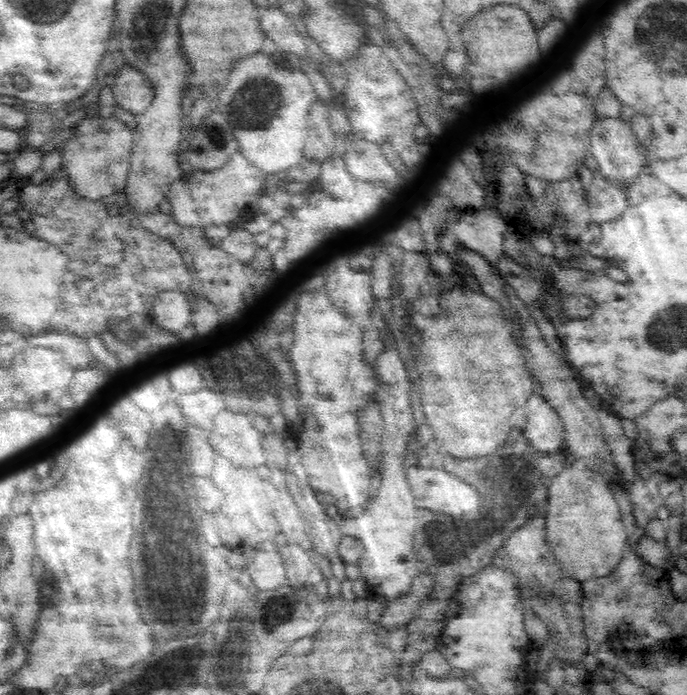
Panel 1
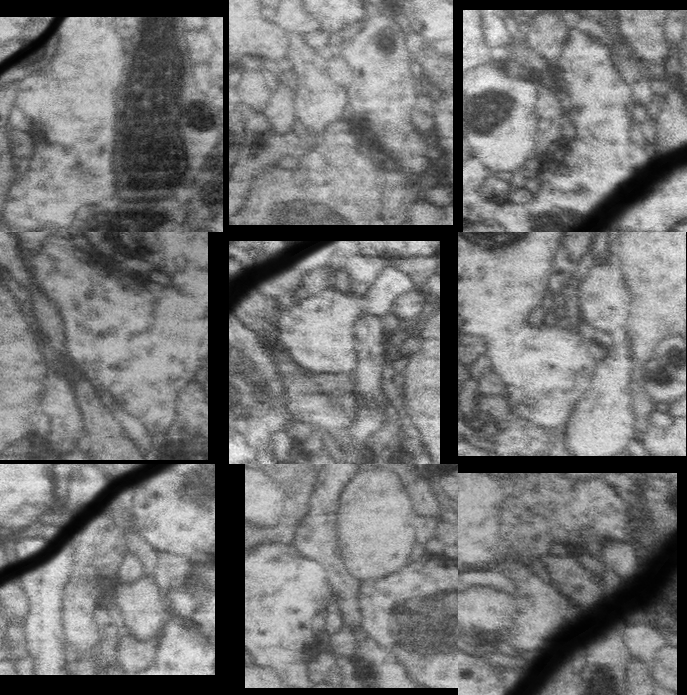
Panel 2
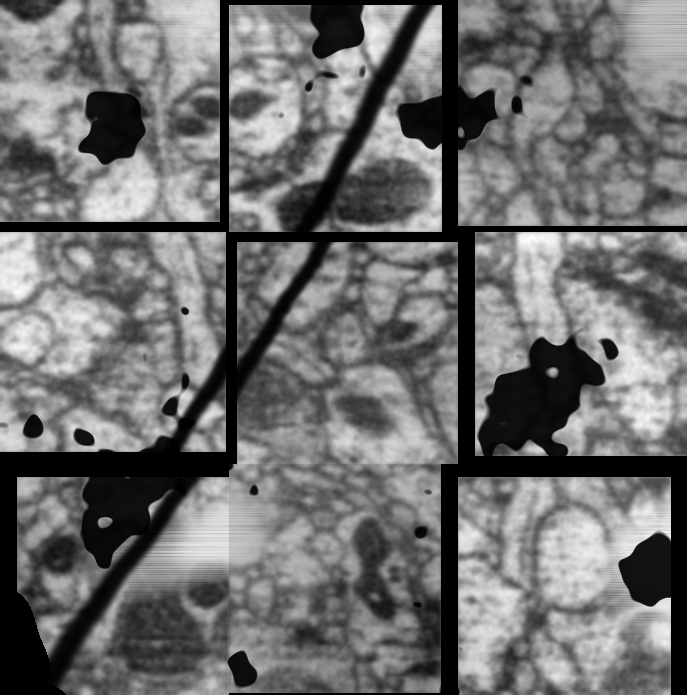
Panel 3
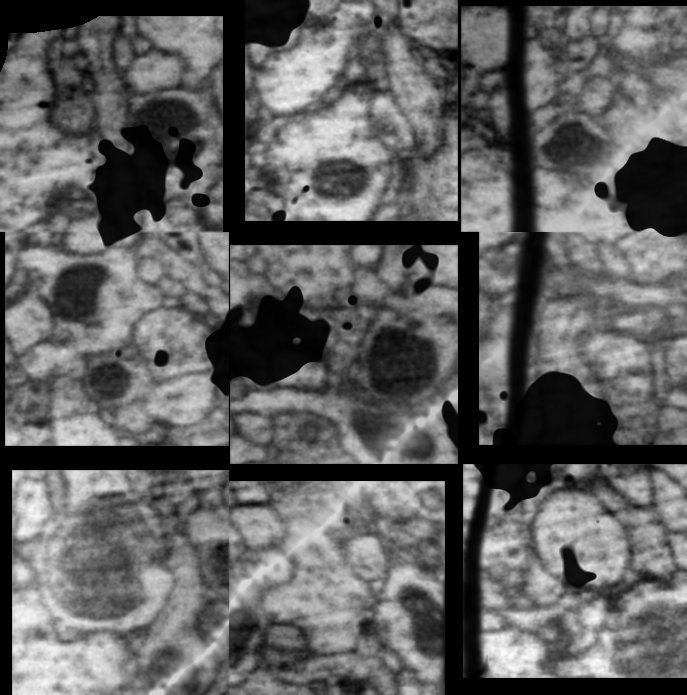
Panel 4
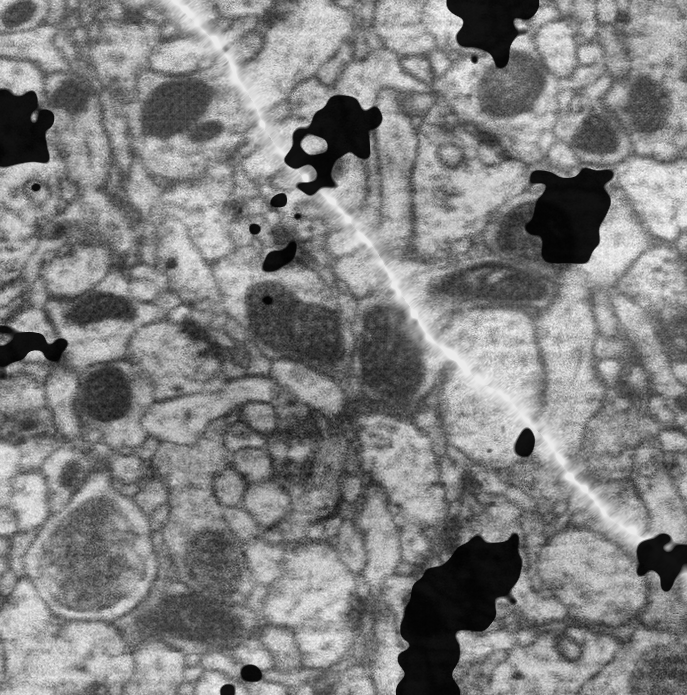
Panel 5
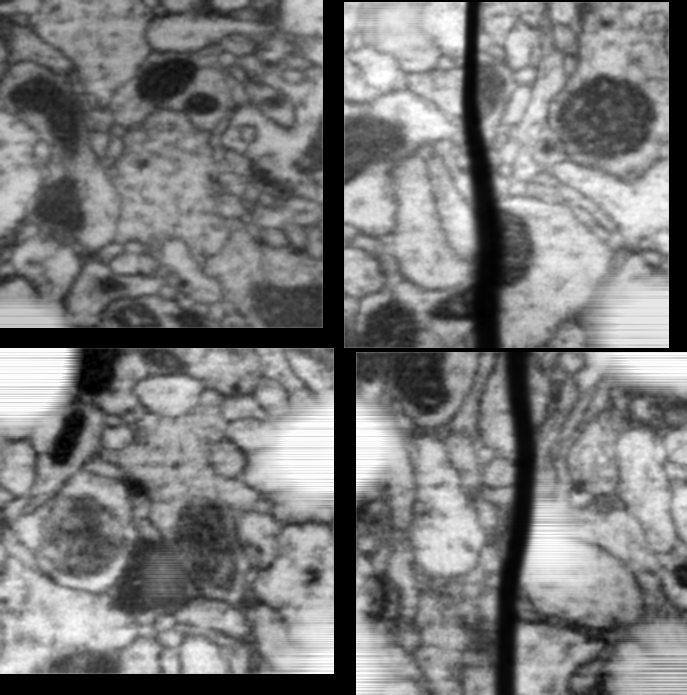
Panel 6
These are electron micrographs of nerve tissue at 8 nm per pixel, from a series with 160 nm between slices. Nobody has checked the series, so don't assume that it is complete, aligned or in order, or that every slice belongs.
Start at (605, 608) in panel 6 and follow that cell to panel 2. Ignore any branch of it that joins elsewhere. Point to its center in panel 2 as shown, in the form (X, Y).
(375, 518)

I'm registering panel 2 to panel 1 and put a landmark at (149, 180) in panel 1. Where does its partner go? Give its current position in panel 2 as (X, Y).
(606, 404)

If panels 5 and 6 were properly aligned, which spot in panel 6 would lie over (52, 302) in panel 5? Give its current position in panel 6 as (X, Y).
(34, 276)

